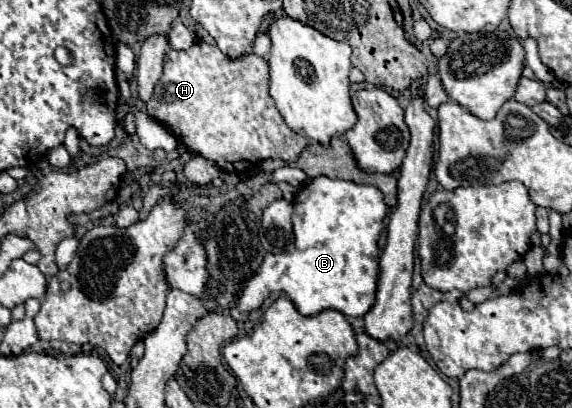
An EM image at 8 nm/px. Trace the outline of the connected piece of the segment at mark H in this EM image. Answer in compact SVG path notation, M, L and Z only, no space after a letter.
M203 41L187 51L169 49L163 75L153 91L153 117L175 131L191 153L217 163L225 173L243 173L263 159L295 163L307 147L307 139L285 125L265 93L267 75L267 61L257 55L229 59L217 45Z

